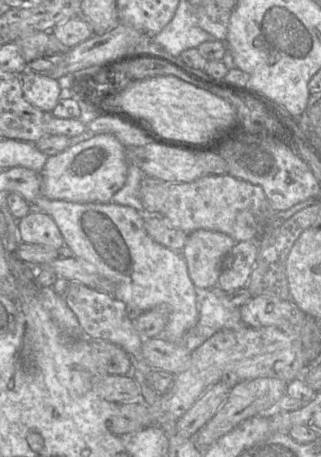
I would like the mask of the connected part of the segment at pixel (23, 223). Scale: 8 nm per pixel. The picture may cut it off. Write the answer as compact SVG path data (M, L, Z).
M32 209L17 221L19 240L59 250L64 239L55 221L45 212Z

